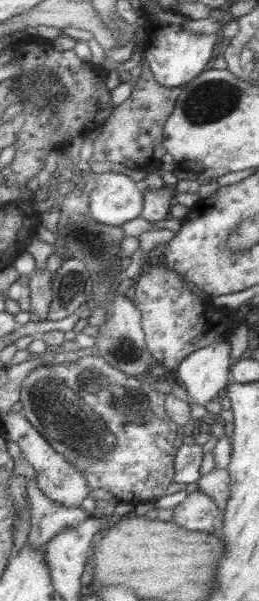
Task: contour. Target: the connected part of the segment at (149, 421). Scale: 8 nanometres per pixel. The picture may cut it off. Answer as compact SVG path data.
M95 353L90 356L77 358L73 361L60 362L54 364L41 365L31 370L25 379L23 379L19 390L19 401L22 403L20 413L23 417L42 435L44 441L57 453L70 461L75 466L76 470L84 473L87 485L92 489L102 488L110 492L119 502L129 503L132 505L142 504L150 500L157 500L160 492L173 482L174 478L174 457L181 446L180 431L177 425L170 420L168 414L165 413L163 407L164 393L152 388L152 384L146 384L141 381L141 378L128 377L124 372L117 370L114 366L109 366L107 362L98 357Z

